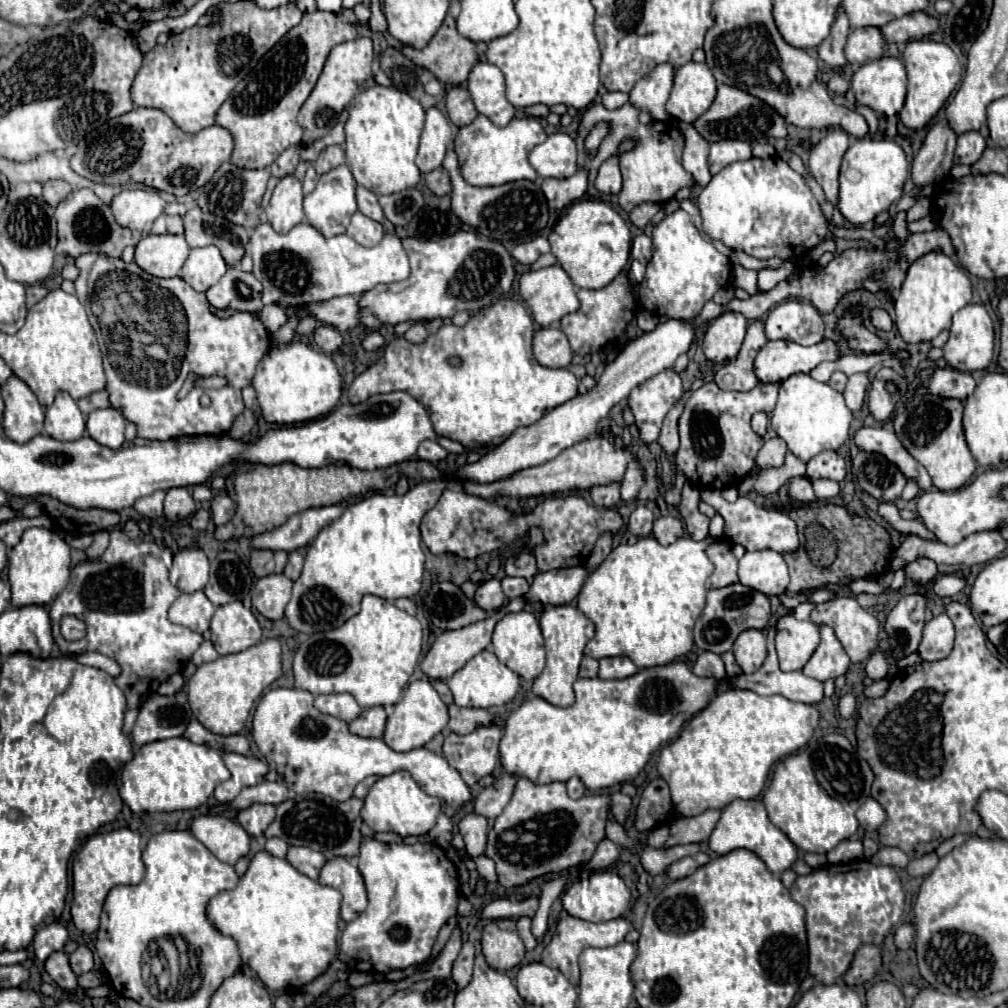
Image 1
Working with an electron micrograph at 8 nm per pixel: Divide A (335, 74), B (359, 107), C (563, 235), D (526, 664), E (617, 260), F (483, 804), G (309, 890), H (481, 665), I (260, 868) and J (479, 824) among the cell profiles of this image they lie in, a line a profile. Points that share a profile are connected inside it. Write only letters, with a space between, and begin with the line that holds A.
A
B
C E
D
F
G I
H
J

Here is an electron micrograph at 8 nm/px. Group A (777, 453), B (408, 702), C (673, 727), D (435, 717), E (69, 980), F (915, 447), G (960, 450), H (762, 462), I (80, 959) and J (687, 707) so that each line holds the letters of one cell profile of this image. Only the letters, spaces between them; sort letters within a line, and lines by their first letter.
A H
B D
C J
E
F G
I

